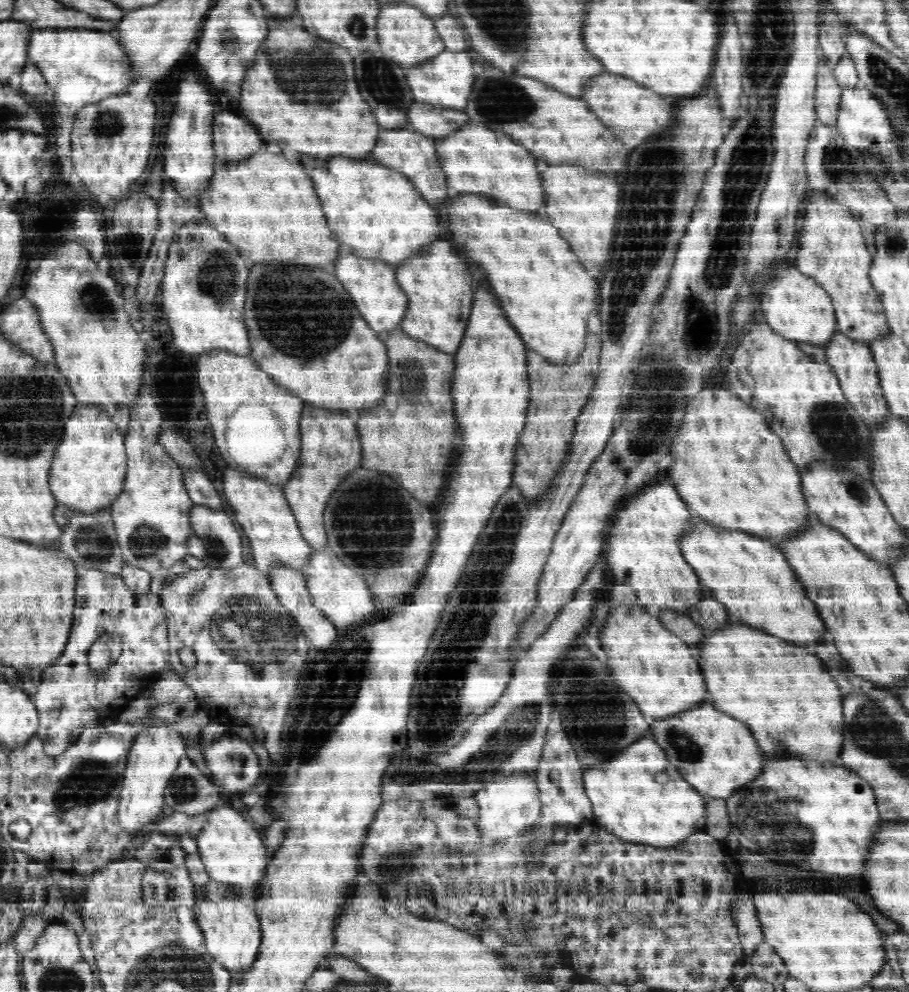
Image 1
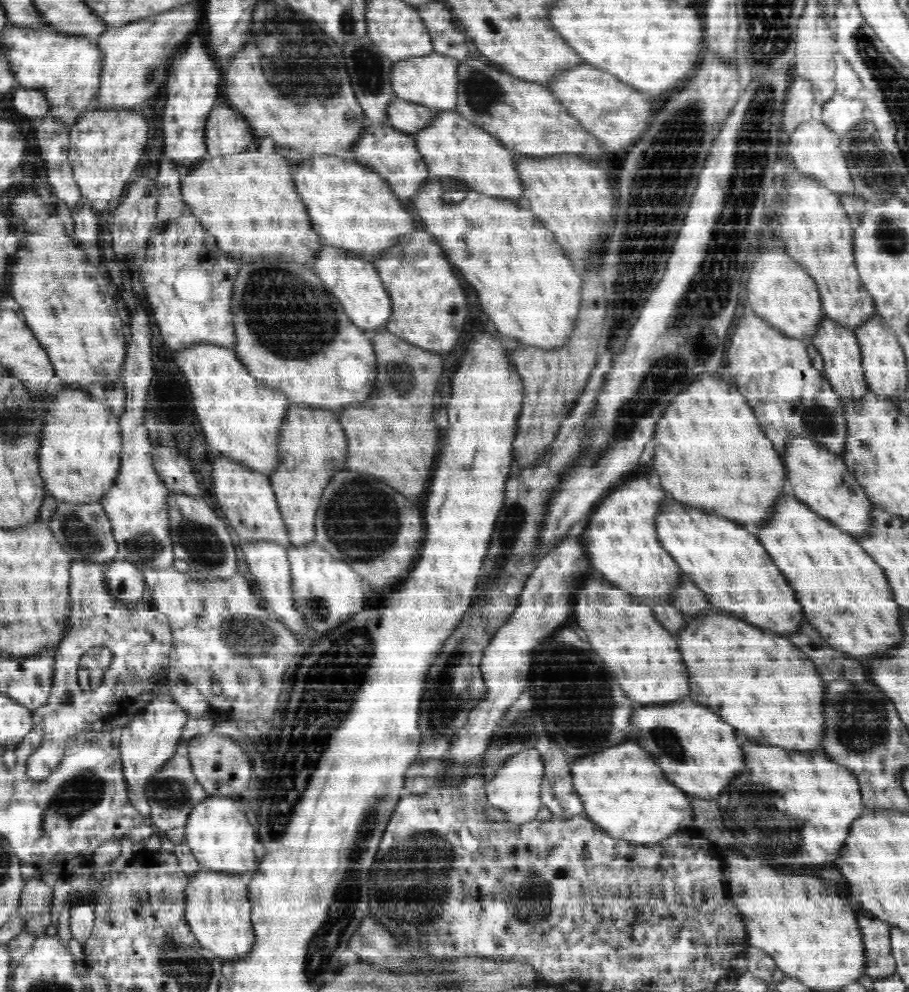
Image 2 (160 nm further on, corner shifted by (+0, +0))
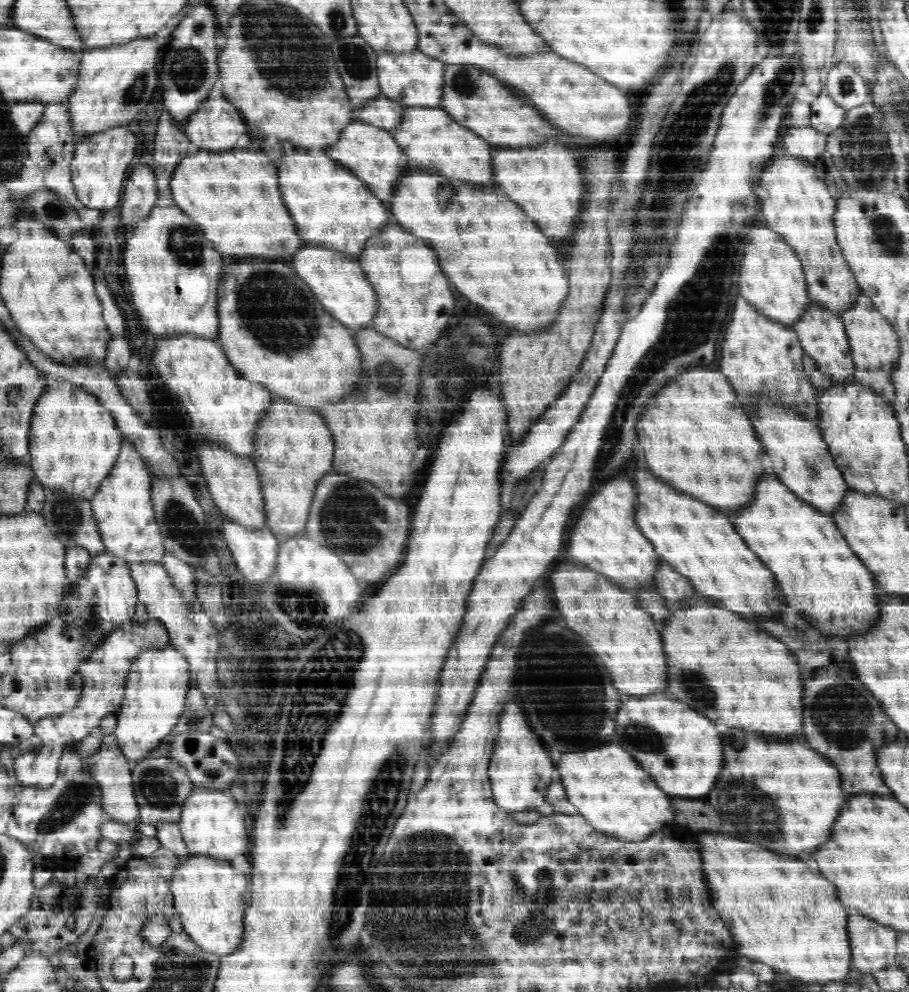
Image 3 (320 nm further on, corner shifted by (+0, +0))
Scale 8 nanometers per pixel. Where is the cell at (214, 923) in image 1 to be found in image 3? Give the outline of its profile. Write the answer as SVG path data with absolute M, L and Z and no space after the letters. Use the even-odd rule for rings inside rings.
M192 853L181 860L179 866L172 876L170 891L183 929L206 952L221 956L234 952L243 942L245 908L242 895L246 890L246 876L229 861Z

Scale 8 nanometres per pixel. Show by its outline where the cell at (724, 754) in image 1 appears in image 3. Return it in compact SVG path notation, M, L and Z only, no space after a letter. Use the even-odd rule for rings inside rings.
M660 694L628 698L616 716L612 742L624 744L624 748L644 764L644 770L654 776L656 784L660 784L664 792L670 792L670 796L698 798L714 788L722 772L725 760L722 756L722 730L714 720L698 714L687 704Z

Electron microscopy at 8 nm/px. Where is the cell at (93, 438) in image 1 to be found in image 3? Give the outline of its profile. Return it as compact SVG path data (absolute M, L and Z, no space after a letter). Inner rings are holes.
M66 381L47 386L38 399L29 437L28 460L35 479L50 491L88 500L111 474L124 440L112 413L100 399Z

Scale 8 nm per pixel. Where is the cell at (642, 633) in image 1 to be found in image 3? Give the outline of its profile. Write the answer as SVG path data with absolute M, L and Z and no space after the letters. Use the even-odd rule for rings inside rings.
M560 563L549 572L549 579L551 596L555 599L561 622L576 634L582 634L584 642L600 656L604 666L608 666L612 682L620 690L620 694L648 696L652 692L666 690L666 656L662 650L662 638L646 609L637 602L634 592L614 586L606 576L594 569L576 567L576 565Z

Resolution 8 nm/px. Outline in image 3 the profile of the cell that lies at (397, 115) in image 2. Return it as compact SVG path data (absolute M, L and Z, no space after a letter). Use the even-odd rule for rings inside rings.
M378 93L370 102L358 105L354 114L356 118L366 124L376 125L384 130L395 129L401 122L408 106L394 102Z

